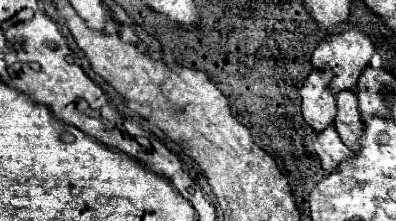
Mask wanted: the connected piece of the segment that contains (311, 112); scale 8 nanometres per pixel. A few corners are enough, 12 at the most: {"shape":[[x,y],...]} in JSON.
{"shape":[[313,70],[299,90],[301,112],[315,132],[335,118],[333,72]]}

